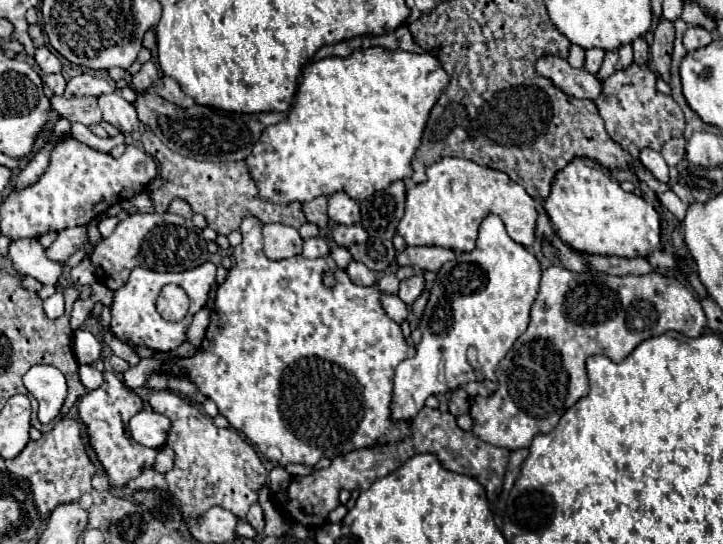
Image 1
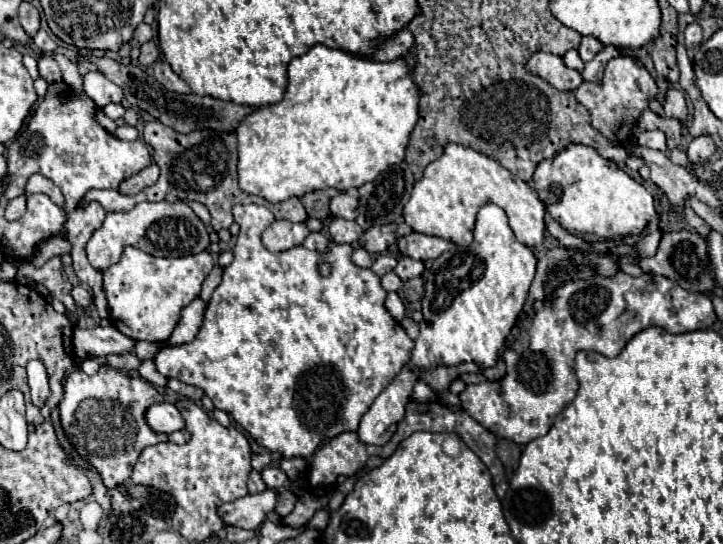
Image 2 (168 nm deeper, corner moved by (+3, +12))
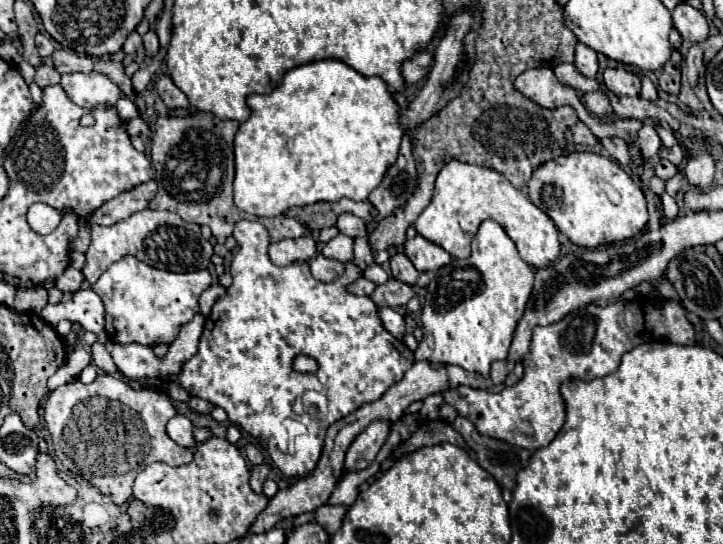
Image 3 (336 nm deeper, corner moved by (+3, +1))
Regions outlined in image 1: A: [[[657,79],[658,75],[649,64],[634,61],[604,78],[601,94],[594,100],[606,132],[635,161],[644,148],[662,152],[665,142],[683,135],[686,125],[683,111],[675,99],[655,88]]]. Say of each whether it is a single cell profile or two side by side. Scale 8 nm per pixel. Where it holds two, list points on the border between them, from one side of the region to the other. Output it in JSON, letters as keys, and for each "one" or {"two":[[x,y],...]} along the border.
{"A":"one"}

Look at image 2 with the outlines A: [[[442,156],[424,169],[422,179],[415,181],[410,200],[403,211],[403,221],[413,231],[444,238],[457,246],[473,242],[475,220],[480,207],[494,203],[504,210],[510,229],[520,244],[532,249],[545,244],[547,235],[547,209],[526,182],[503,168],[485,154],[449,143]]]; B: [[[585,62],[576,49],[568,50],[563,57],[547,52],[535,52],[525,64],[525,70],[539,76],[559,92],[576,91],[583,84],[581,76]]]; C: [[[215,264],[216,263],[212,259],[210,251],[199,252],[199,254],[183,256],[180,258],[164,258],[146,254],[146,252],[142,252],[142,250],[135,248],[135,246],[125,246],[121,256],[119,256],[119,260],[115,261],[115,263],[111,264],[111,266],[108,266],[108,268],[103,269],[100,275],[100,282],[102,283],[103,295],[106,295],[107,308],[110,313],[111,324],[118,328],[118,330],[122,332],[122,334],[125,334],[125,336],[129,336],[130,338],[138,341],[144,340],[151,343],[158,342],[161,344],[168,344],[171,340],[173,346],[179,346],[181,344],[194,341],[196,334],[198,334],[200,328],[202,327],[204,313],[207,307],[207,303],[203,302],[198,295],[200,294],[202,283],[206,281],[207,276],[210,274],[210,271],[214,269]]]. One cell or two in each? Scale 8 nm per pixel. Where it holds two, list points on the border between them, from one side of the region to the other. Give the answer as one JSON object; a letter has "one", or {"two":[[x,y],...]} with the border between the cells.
{"A":"one","B":{"two":[[563,57],[563,62],[568,67],[576,69],[580,73]]},"C":{"two":[[199,297],[192,299],[180,311],[180,317],[172,330],[171,340]]}}

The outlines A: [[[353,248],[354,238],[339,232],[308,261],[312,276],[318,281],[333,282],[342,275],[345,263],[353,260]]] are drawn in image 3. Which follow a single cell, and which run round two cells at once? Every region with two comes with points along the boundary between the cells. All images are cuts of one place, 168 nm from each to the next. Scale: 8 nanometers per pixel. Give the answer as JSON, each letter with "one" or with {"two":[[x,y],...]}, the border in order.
{"A":{"two":[[318,250],[325,256],[335,258],[344,264]]}}

